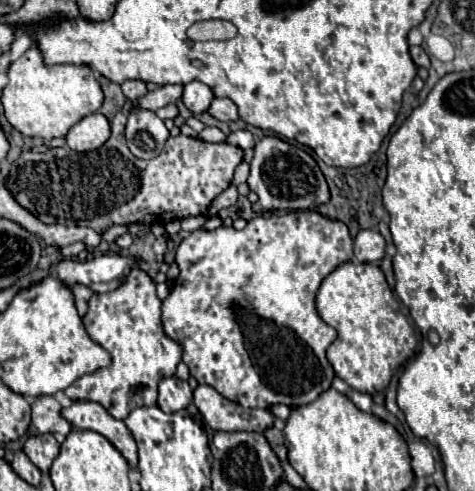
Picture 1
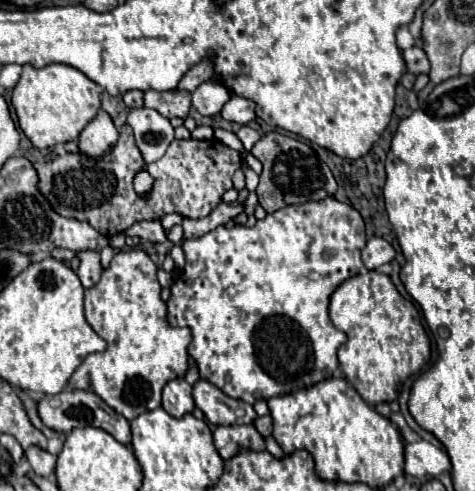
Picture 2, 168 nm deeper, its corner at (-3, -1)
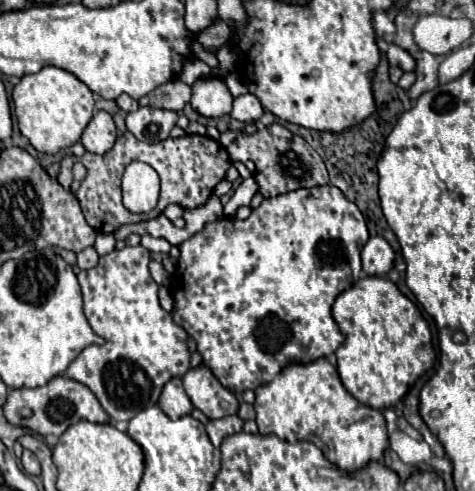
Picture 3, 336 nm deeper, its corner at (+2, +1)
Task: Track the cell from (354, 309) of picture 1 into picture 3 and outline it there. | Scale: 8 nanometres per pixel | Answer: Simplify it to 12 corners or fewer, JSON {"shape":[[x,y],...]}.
{"shape":[[394,282],[332,308],[344,388],[376,410],[434,366],[432,332]]}

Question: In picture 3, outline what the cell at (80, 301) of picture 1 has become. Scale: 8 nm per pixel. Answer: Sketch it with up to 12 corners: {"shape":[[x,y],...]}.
{"shape":[[94,246],[78,254],[80,270],[94,268],[98,254]]}

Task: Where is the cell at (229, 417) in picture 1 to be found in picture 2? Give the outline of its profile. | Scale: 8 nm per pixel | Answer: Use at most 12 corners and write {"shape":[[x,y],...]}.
{"shape":[[215,384],[193,386],[195,406],[215,426],[253,424],[251,404]]}

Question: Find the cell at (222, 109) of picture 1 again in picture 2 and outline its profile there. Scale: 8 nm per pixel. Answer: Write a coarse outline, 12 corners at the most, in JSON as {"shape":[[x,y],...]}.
{"shape":[[241,96],[225,102],[221,116],[247,124],[255,118],[255,104]]}

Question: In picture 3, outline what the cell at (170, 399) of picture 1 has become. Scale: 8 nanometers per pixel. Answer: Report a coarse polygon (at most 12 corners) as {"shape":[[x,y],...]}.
{"shape":[[180,378],[164,386],[158,406],[172,420],[194,408]]}

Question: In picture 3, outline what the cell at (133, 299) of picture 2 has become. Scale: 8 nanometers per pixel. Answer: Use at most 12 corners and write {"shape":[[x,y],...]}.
{"shape":[[150,252],[102,256],[78,282],[92,344],[66,376],[110,420],[190,370]]}

